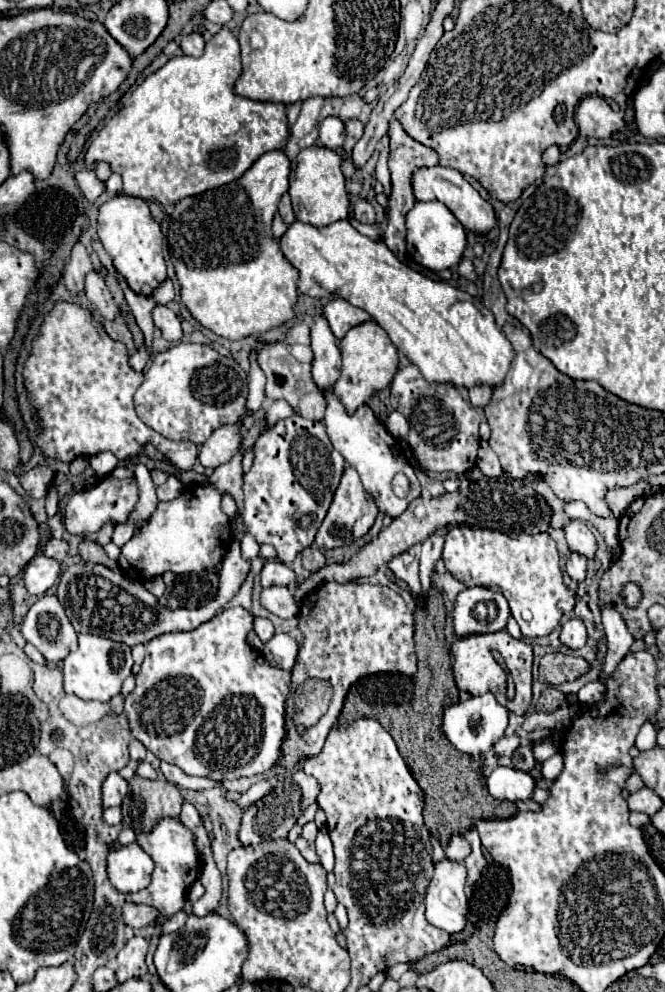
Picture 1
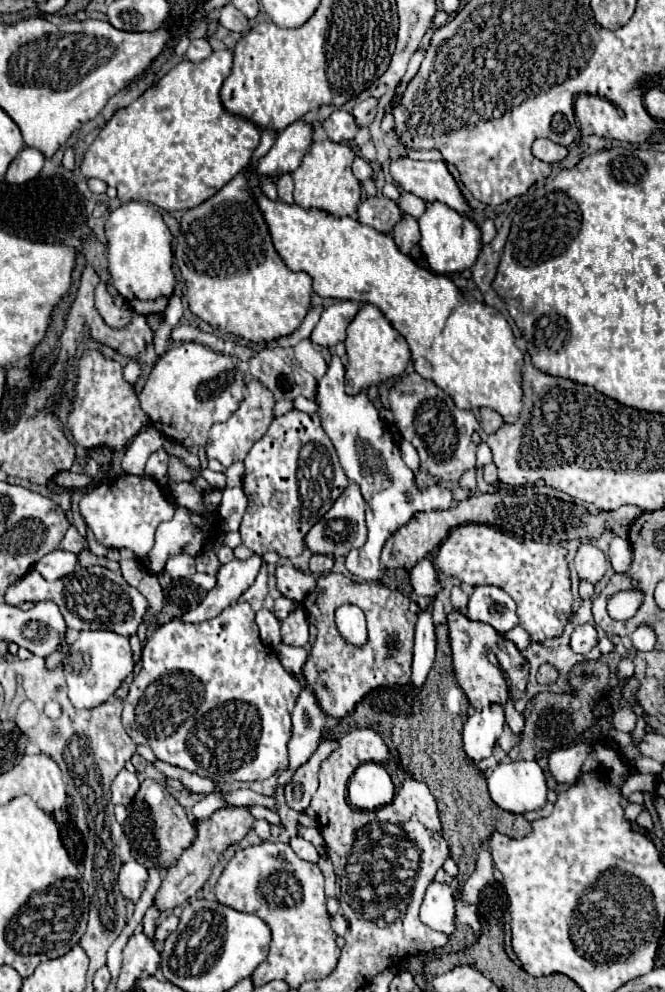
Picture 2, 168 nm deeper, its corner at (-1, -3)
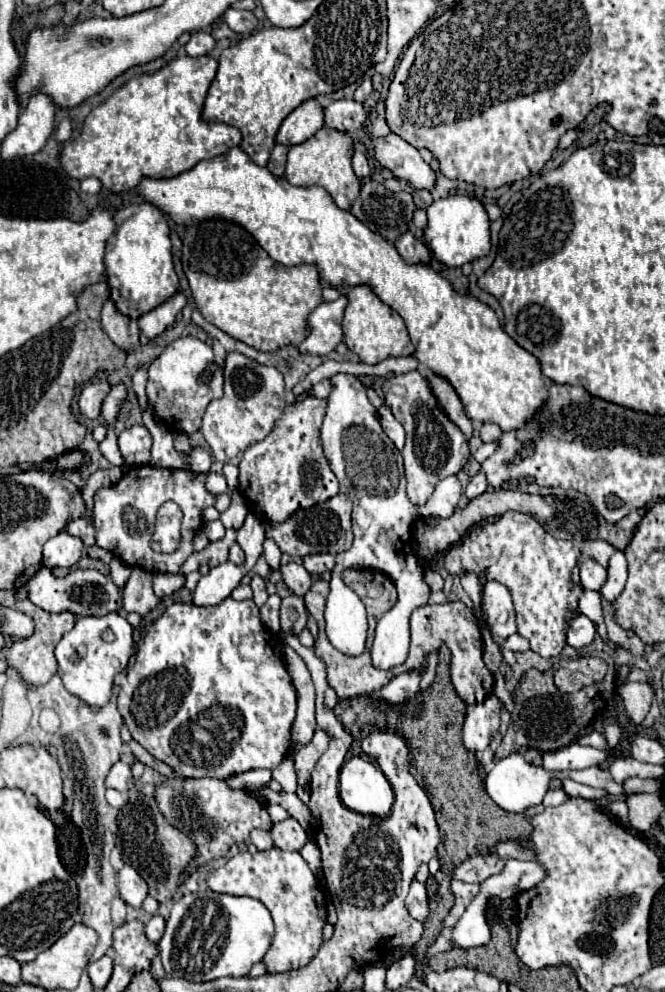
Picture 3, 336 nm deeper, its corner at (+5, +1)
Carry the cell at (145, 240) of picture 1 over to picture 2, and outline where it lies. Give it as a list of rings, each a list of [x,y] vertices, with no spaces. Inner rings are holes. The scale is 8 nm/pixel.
[[[125,202],[109,212],[105,222],[109,272],[115,290],[127,300],[127,304],[139,314],[159,314],[165,310],[169,296],[175,288],[175,276],[171,270],[171,232],[165,226],[161,214],[143,202]]]

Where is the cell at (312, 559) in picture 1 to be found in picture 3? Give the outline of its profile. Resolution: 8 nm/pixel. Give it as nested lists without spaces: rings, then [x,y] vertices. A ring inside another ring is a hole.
[[[313,554],[313,556],[305,556],[305,558],[303,558],[303,566],[305,566],[311,574],[331,572],[333,566],[335,566],[335,556],[333,556],[333,554]]]

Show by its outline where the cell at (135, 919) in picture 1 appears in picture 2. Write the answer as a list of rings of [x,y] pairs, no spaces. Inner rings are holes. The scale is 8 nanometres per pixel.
[[[221,808],[209,820],[199,822],[197,824],[197,838],[195,838],[195,842],[181,854],[179,862],[175,864],[175,868],[167,870],[167,874],[163,878],[163,884],[157,890],[157,894],[155,894],[153,906],[159,912],[167,912],[167,910],[173,910],[175,906],[181,906],[187,900],[191,900],[197,894],[197,890],[201,890],[203,884],[209,880],[211,868],[217,864],[217,858],[225,852],[225,848],[229,844],[239,842],[247,834],[247,830],[253,826],[253,820],[255,818],[249,814],[247,808],[231,808],[231,810]]]

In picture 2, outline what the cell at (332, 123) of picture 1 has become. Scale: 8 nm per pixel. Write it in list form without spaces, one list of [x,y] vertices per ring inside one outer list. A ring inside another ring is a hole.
[[[335,110],[325,122],[323,128],[327,132],[327,138],[333,142],[351,142],[357,134],[355,118],[345,110]]]

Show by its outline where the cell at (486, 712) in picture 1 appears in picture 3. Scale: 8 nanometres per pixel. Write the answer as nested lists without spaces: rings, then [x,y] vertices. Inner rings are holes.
[[[495,694],[485,698],[485,702],[475,704],[463,724],[463,744],[467,750],[477,752],[485,750],[493,738],[493,734],[499,730],[501,722],[501,702]]]

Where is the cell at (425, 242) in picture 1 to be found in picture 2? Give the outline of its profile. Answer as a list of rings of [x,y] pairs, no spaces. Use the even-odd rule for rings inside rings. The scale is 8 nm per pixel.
[[[441,202],[427,204],[423,216],[419,218],[419,228],[421,228],[419,248],[425,254],[429,266],[435,274],[461,272],[461,270],[471,268],[473,262],[477,260],[477,254],[479,254],[479,248],[481,248],[479,228],[467,216],[457,214],[447,204],[441,204]]]

